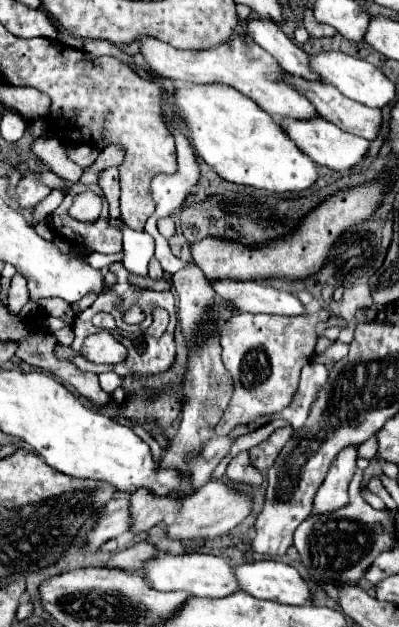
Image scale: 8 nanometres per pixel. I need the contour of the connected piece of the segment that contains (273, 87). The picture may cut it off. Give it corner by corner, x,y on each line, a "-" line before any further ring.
247,34
235,36
229,42
223,42
209,50
177,50
155,38
139,38
137,44
141,46
141,54
149,64
149,70
155,72
157,76
165,76
175,82
193,82
193,84
219,82
219,84
233,86
235,90
239,90
241,94
257,102
275,120
319,118
315,106
303,94
299,94
299,90
293,84
289,84
283,78
285,70
275,62
275,58
269,52
265,52
261,46
257,46
253,38

